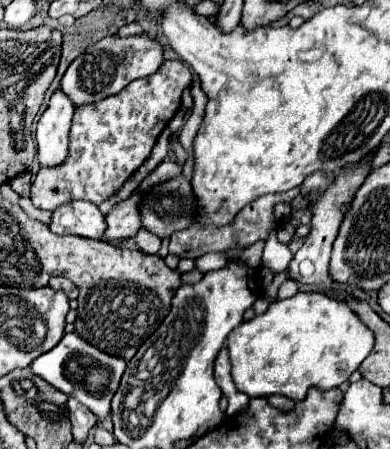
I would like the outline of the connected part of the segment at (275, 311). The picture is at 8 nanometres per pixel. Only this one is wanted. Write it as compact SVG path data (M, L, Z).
M298 291L290 299L274 301L266 313L244 321L228 335L228 351L232 361L232 375L238 391L248 397L268 397L286 395L292 401L304 399L306 391L316 385L322 389L332 389L348 381L348 377L360 367L374 345L372 331L360 321L360 317L338 299L328 297L320 291Z

